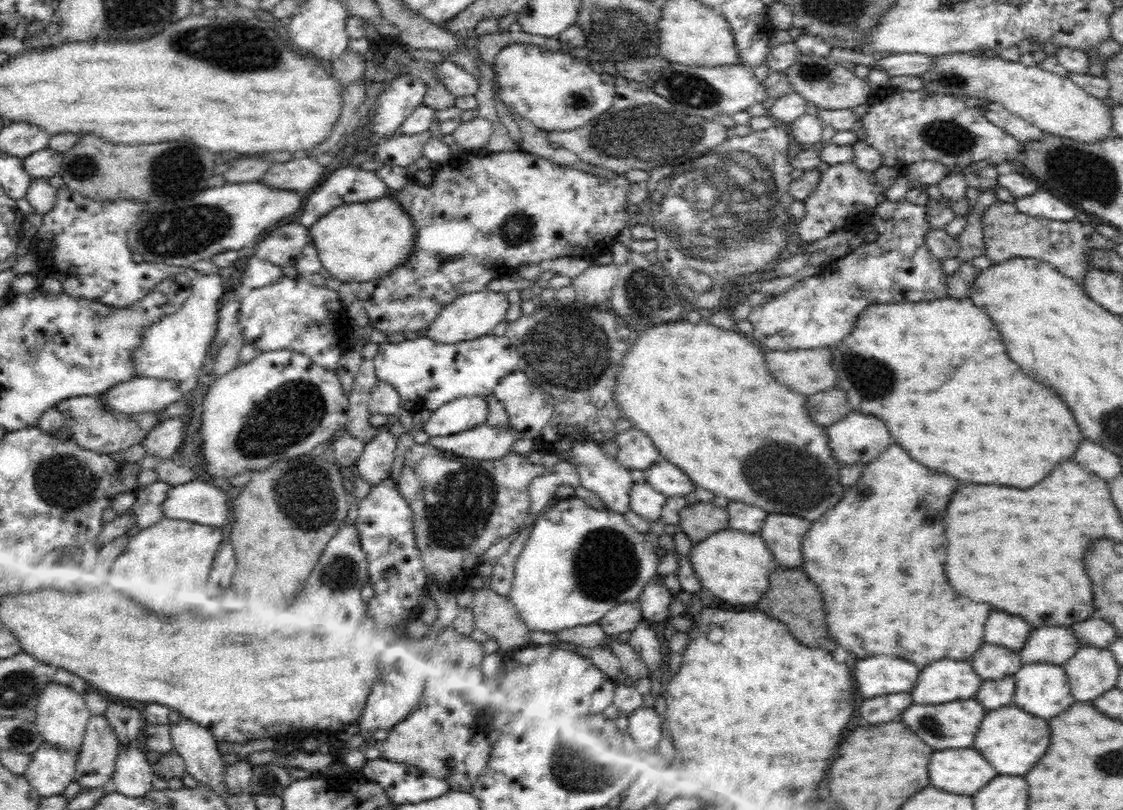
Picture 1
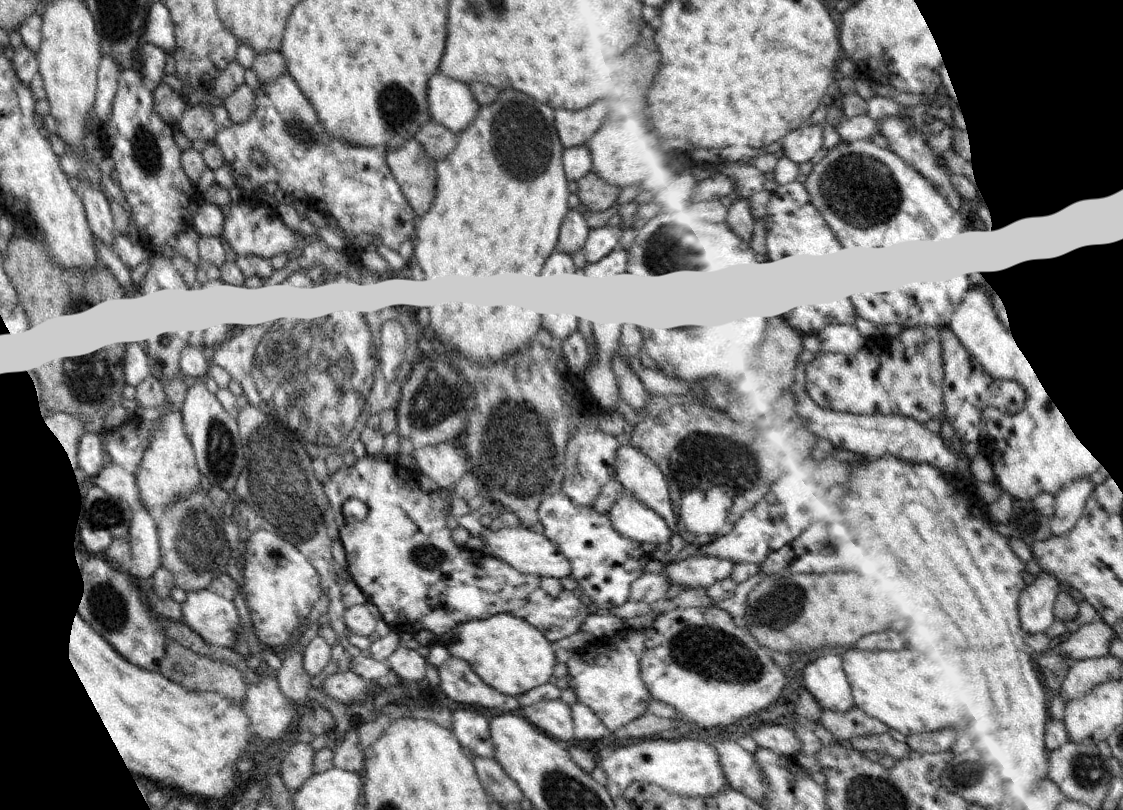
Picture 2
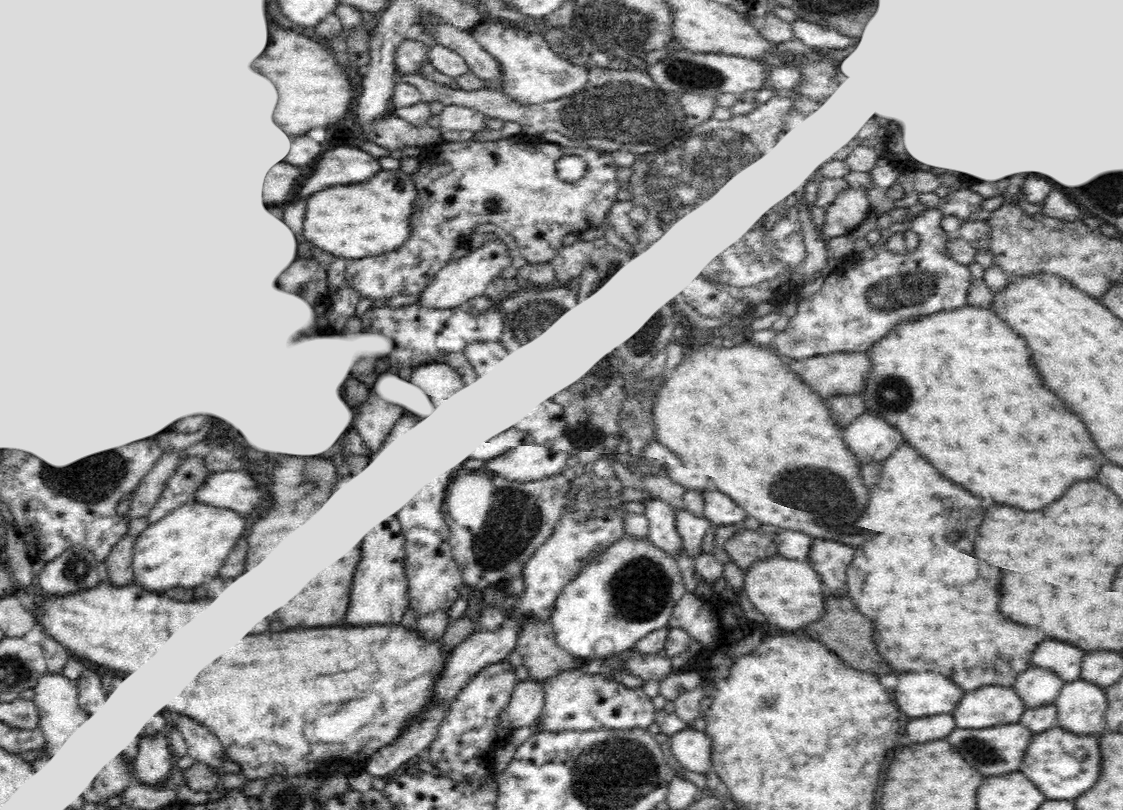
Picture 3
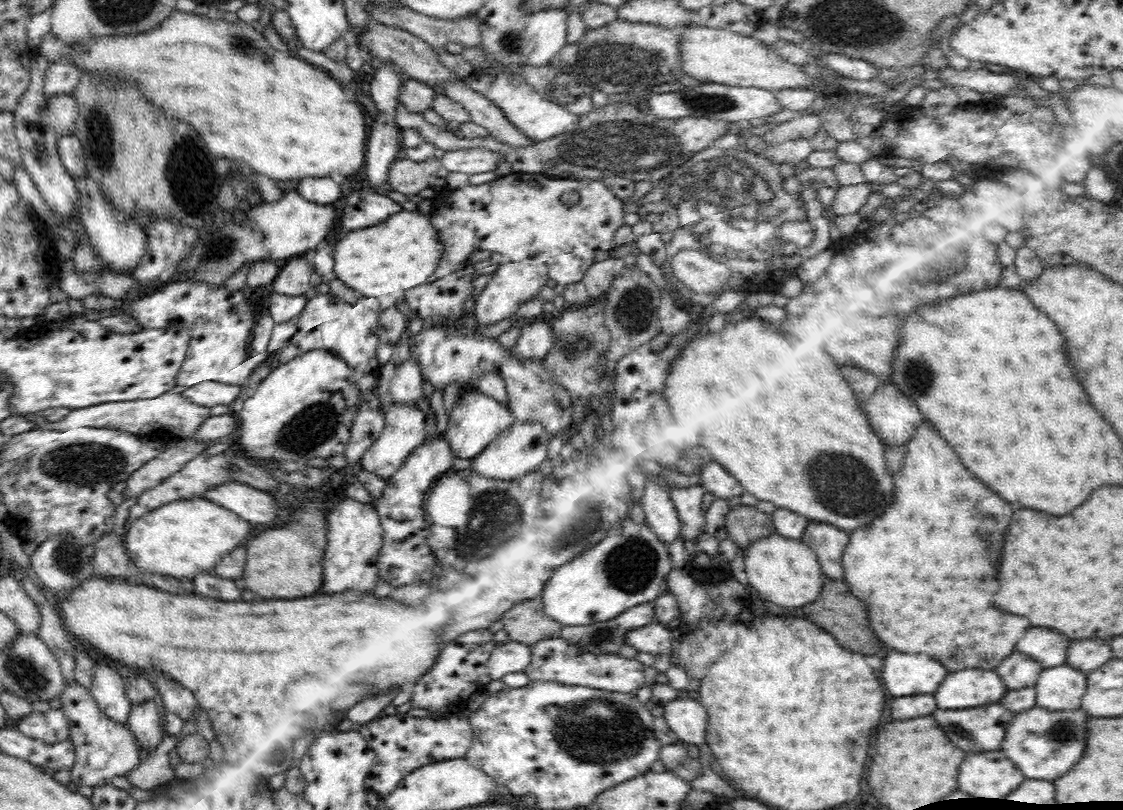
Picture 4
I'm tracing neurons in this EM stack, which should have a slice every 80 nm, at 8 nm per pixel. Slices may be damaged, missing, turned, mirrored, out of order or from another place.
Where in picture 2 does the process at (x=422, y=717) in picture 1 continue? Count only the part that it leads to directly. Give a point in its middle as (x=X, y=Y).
(x=907, y=373)

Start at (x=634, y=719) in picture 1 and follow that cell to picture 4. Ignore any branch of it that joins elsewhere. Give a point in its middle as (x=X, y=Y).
(x=686, y=717)

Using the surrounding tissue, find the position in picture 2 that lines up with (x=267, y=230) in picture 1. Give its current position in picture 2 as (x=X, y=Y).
(x=544, y=737)

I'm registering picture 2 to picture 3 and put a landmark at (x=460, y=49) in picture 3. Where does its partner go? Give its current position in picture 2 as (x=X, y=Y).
(x=297, y=648)

